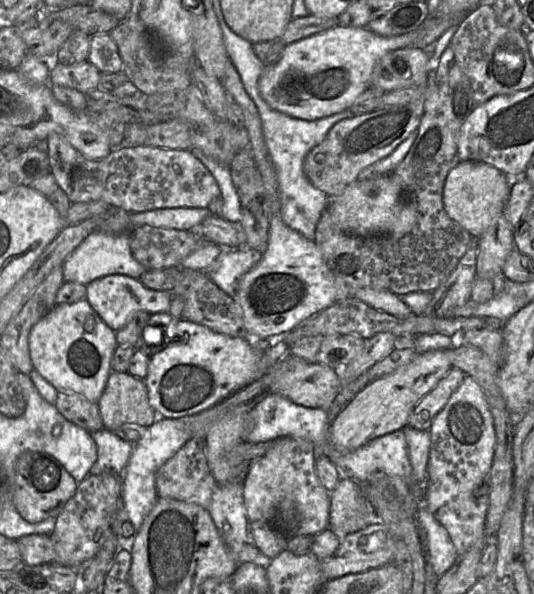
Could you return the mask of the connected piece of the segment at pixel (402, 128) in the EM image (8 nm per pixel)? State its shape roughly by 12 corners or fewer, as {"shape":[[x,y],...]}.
{"shape":[[419,98],[336,123],[303,161],[330,199],[418,129]]}

